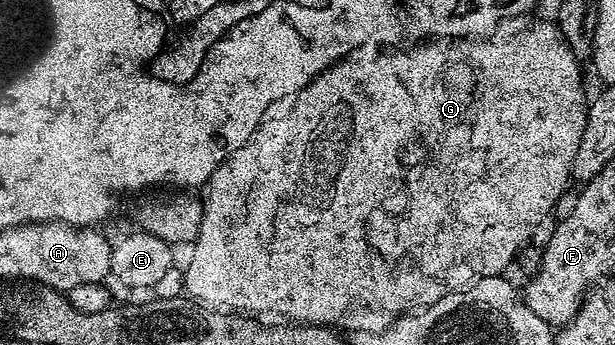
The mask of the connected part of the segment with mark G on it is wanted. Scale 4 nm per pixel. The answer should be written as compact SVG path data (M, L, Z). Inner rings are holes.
M510 16L510 17L507 17L507 18L506 18L506 19L505 19L505 20L503 20L503 21L501 21L501 22L499 22L499 23L497 23L497 26L496 26L496 29L495 29L495 30L494 30L494 31L493 31L493 33L491 33L491 34L490 34L490 35L489 35L489 37L487 37L487 38L486 38L486 39L485 39L485 40L450 40L450 41L447 41L447 42L446 42L446 43L445 43L445 44L443 44L443 43L442 43L442 42L441 42L441 41L438 41L438 40L426 40L426 41L423 41L423 42L422 42L422 43L421 43L421 44L414 44L414 45L411 45L411 46L410 46L410 47L409 47L409 48L398 48L398 49L395 49L395 50L393 50L393 49L390 49L390 48L386 48L386 49L383 49L383 50L382 50L382 51L381 51L381 52L382 52L382 53L383 53L383 54L366 54L366 53L370 53L370 52L362 52L362 53L358 53L358 52L355 52L355 53L352 53L352 54L347 54L347 55L346 55L346 57L345 57L345 58L341 58L341 60L340 60L340 61L338 61L338 62L336 62L336 63L334 63L334 65L333 65L333 66L329 66L329 68L327 68L327 69L326 69L326 70L325 70L325 71L324 71L324 72L320 72L320 73L319 73L319 74L318 74L318 75L317 75L317 76L315 76L315 77L314 77L314 78L313 78L313 79L312 79L312 81L311 81L311 82L310 82L310 83L308 83L308 84L307 84L307 85L306 85L306 87L305 87L305 88L303 88L303 89L302 89L302 90L301 90L301 91L300 91L300 93L298 93L298 94L296 94L296 95L294 95L294 97L293 97L293 99L292 99L292 101L291 101L291 102L290 102L290 103L289 103L289 106L290 106L290 105L291 105L291 106L290 106L290 111L288 111L288 112L287 112L287 114L282 114L282 115L280 115L280 116L279 116L279 118L273 118L273 116L270 116L270 117L267 117L267 118L266 118L266 119L265 119L265 120L264 120L264 121L263 121L263 122L261 122L261 124L260 124L260 125L258 125L258 127L257 127L257 128L256 128L256 132L255 132L255 133L254 133L254 135L253 135L253 136L252 136L252 137L251 137L251 138L250 138L250 139L249 139L249 140L248 140L248 142L247 142L247 143L246 143L246 144L244 144L244 145L243 145L243 146L241 146L241 147L240 147L240 148L239 148L239 149L238 149L238 151L236 151L236 153L235 153L235 154L230 154L230 155L229 155L229 156L227 156L227 158L225 158L225 159L224 159L224 161L223 161L223 162L222 162L222 163L221 163L221 164L219 164L219 166L218 166L218 167L217 167L217 168L216 168L216 172L212 172L212 176L211 176L211 177L210 177L210 180L209 180L209 183L208 183L208 191L209 191L209 190L210 190L210 199L208 199L208 200L207 200L207 202L204 202L204 209L203 209L203 210L202 210L202 211L201 211L201 214L200 214L200 221L199 221L199 223L198 223L198 235L197 235L197 236L195 236L195 237L194 237L194 240L193 240L193 243L192 243L192 249L194 249L194 251L192 251L192 252L191 252L191 254L190 254L190 263L188 263L188 264L187 264L187 266L184 266L184 290L185 290L185 293L186 293L186 294L187 294L187 295L189 295L189 297L190 297L190 298L191 298L191 299L193 299L193 301L195 301L195 302L197 302L197 303L199 303L199 304L201 304L201 305L202 305L202 306L203 306L203 307L206 307L206 308L209 308L209 309L212 309L212 310L220 310L220 311L226 311L226 312L233 312L233 313L236 313L236 314L241 314L241 315L243 315L243 316L249 316L249 317L251 317L251 318L257 318L257 319L259 319L259 320L281 320L281 321L282 321L282 322L283 322L283 323L286 323L286 324L305 324L305 325L307 325L307 326L329 326L329 327L333 327L333 326L334 326L334 325L335 325L335 324L338 324L338 323L334 323L334 322L338 322L338 321L340 321L340 320L341 320L341 318L342 318L342 317L344 317L344 316L345 316L345 314L346 314L346 313L348 313L348 312L349 312L349 310L350 310L350 309L352 309L352 308L353 308L353 306L363 306L363 308L364 308L364 309L366 309L366 310L375 310L375 312L376 312L376 313L378 313L378 314L394 314L394 315L390 315L390 316L401 316L401 315L403 315L403 314L408 314L408 313L411 313L411 312L417 312L417 311L420 311L420 310L424 310L424 309L426 309L426 307L427 307L427 306L431 306L431 305L432 305L432 304L436 304L436 303L437 303L437 302L438 302L438 301L440 301L440 300L441 300L441 299L442 299L442 298L443 298L443 297L444 297L444 296L448 296L448 295L449 295L449 294L452 294L452 293L454 293L454 291L455 291L455 290L464 290L464 289L466 289L466 287L467 287L467 286L469 286L469 285L470 285L470 283L471 283L471 282L473 282L473 281L475 281L475 280L477 280L477 279L479 279L479 278L497 278L497 277L499 277L499 276L502 276L502 275L505 275L505 274L506 274L506 273L507 273L507 271L506 271L506 269L508 269L508 268L509 268L509 266L510 266L510 261L512 261L512 260L513 260L513 258L514 258L514 257L516 257L516 256L517 256L517 254L518 254L518 253L520 253L520 252L521 252L521 250L522 250L522 245L524 245L524 244L525 244L525 242L526 242L526 241L528 241L528 240L529 240L529 238L530 238L530 237L532 237L532 236L533 236L533 234L534 234L534 229L536 229L536 228L537 228L537 226L538 226L538 225L540 225L540 224L541 224L541 222L542 222L542 221L544 221L544 220L545 220L545 218L546 218L546 217L548 217L548 216L549 216L549 214L550 214L550 213L552 213L552 212L553 212L553 210L554 210L554 205L556 205L556 204L557 204L557 202L558 202L558 201L560 201L560 200L561 200L561 198L562 198L562 193L564 193L564 192L565 192L565 190L566 190L566 185L568 185L568 184L569 184L569 185L571 185L571 182L572 182L572 175L571 175L571 173L570 173L570 169L571 169L571 168L572 168L572 164L573 164L573 163L574 163L574 161L575 161L575 160L576 160L576 148L580 148L580 140L581 140L581 139L582 139L582 137L583 137L583 136L584 136L584 128L585 128L585 127L586 127L586 112L587 112L587 109L588 109L588 97L587 97L587 98L586 98L586 90L585 90L585 88L584 88L584 87L582 87L582 70L581 70L581 68L580 68L580 67L578 67L578 66L581 66L581 65L580 65L580 59L579 59L579 58L577 58L577 56L576 56L576 55L574 55L574 53L573 53L573 52L572 52L572 48L571 48L571 47L570 47L570 45L569 45L569 44L567 44L567 43L566 43L566 39L565 39L565 38L563 38L563 37L562 37L562 32L561 32L561 30L559 30L559 29L558 29L558 27L557 27L557 25L555 25L555 23L554 23L554 22L553 22L553 21L550 21L550 22L545 22L545 20L544 20L544 19L542 19L542 18L534 18L534 17L535 17L535 16Z

